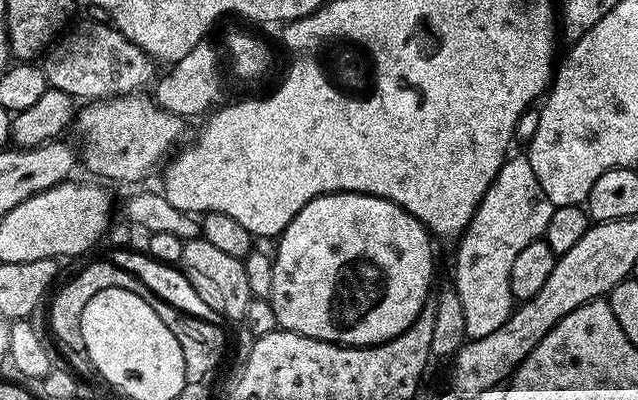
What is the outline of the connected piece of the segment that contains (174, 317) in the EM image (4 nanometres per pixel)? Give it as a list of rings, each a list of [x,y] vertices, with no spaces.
[[[113,261],[110,262],[90,262],[83,268],[79,274],[74,274],[62,287],[59,285],[53,291],[50,302],[50,330],[54,333],[54,338],[58,341],[58,346],[62,349],[62,354],[66,357],[65,365],[69,367],[75,375],[95,373],[95,368],[89,358],[86,357],[86,351],[76,348],[76,340],[81,339],[82,330],[80,320],[84,308],[88,305],[88,300],[96,296],[96,292],[104,292],[104,288],[124,288],[128,292],[136,292],[148,304],[152,304],[152,312],[168,324],[172,336],[176,336],[176,341],[180,344],[180,352],[184,352],[184,372],[187,382],[206,382],[209,374],[217,368],[222,362],[222,357],[227,357],[228,346],[226,350],[226,334],[217,326],[217,321],[208,318],[197,318],[191,314],[186,314],[183,310],[177,310],[172,304],[168,304],[159,294],[154,294],[135,274],[130,274]]]

